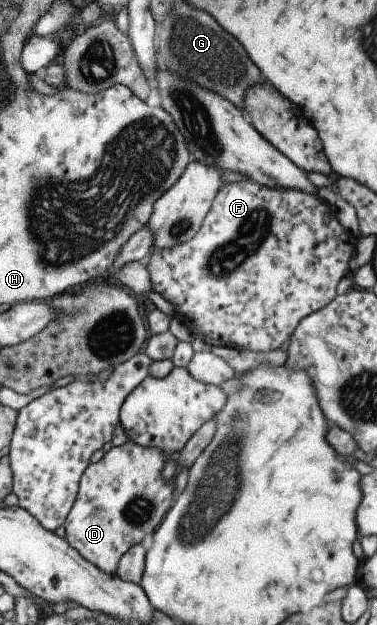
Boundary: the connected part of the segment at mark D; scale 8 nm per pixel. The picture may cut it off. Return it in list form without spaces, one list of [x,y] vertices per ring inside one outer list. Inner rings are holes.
[[[128,440],[112,446],[95,463],[87,464],[78,481],[78,489],[69,513],[64,519],[64,540],[85,561],[109,575],[116,573],[120,557],[132,546],[141,542],[145,535],[153,533],[170,509],[173,502],[174,477],[164,482],[161,472],[165,459],[159,449],[139,446]]]

